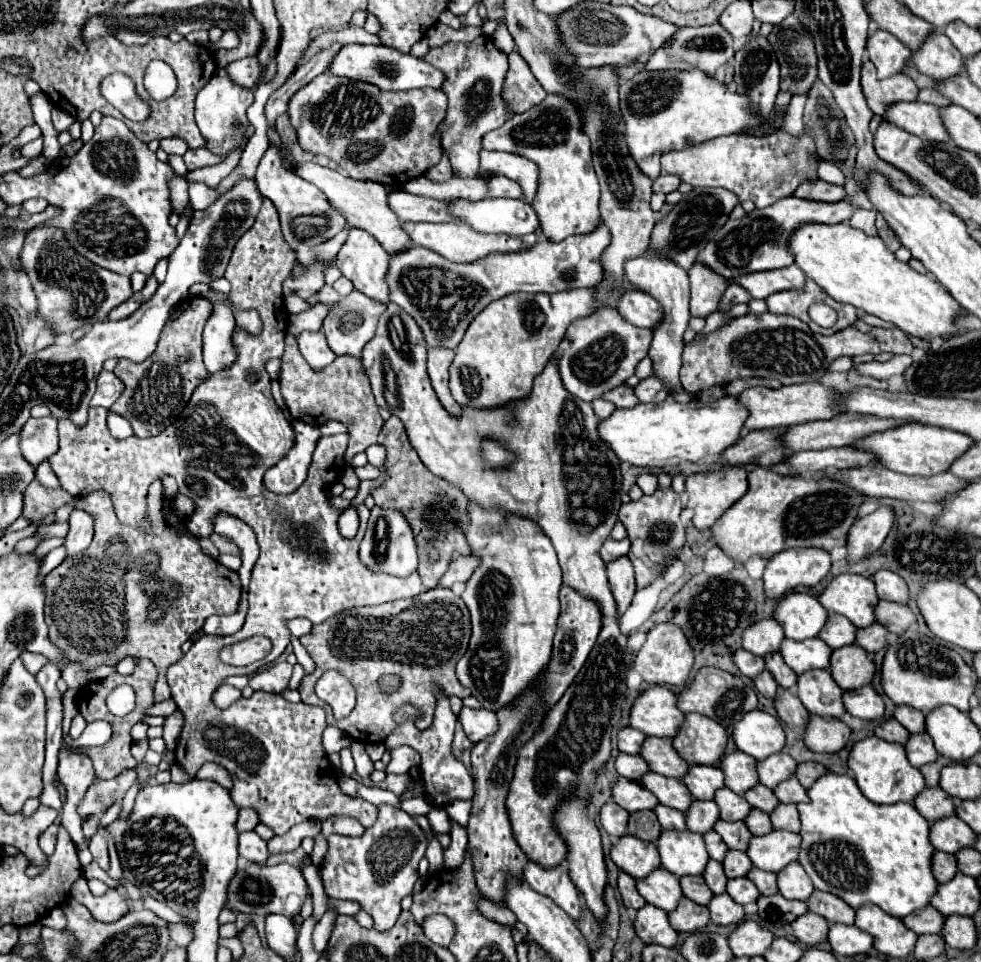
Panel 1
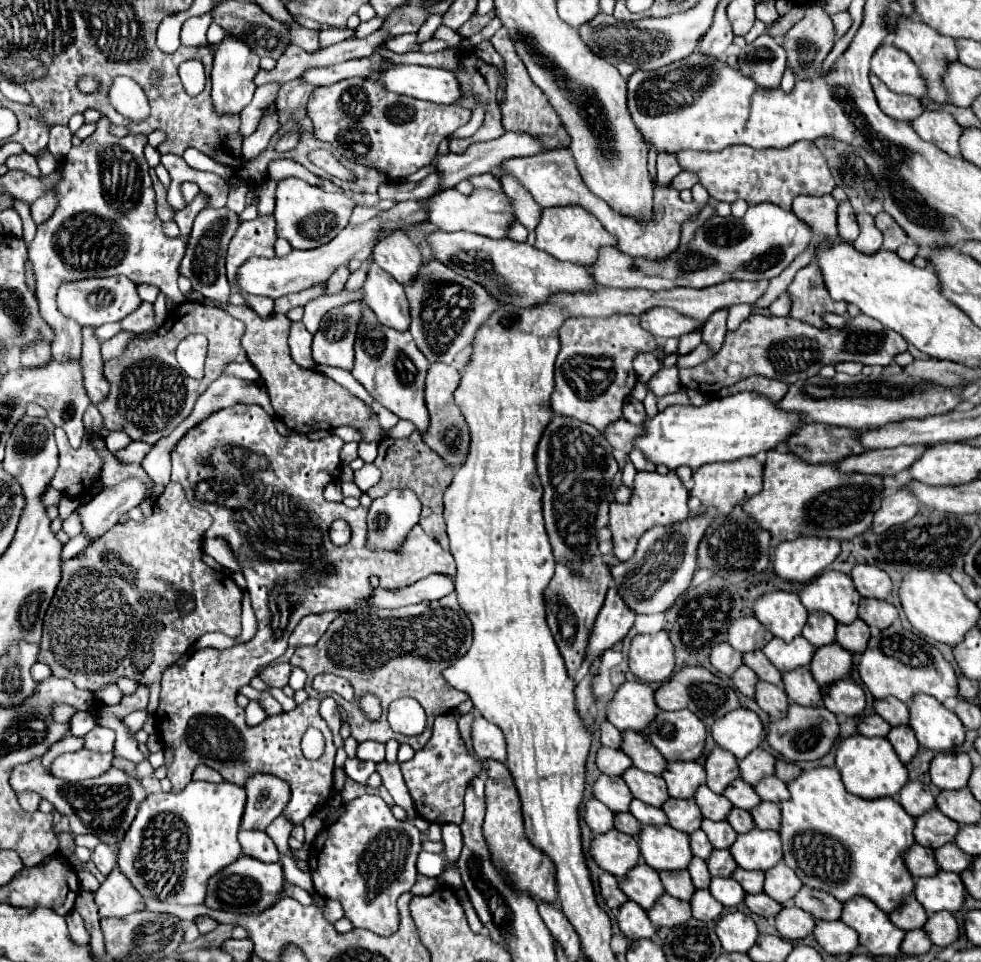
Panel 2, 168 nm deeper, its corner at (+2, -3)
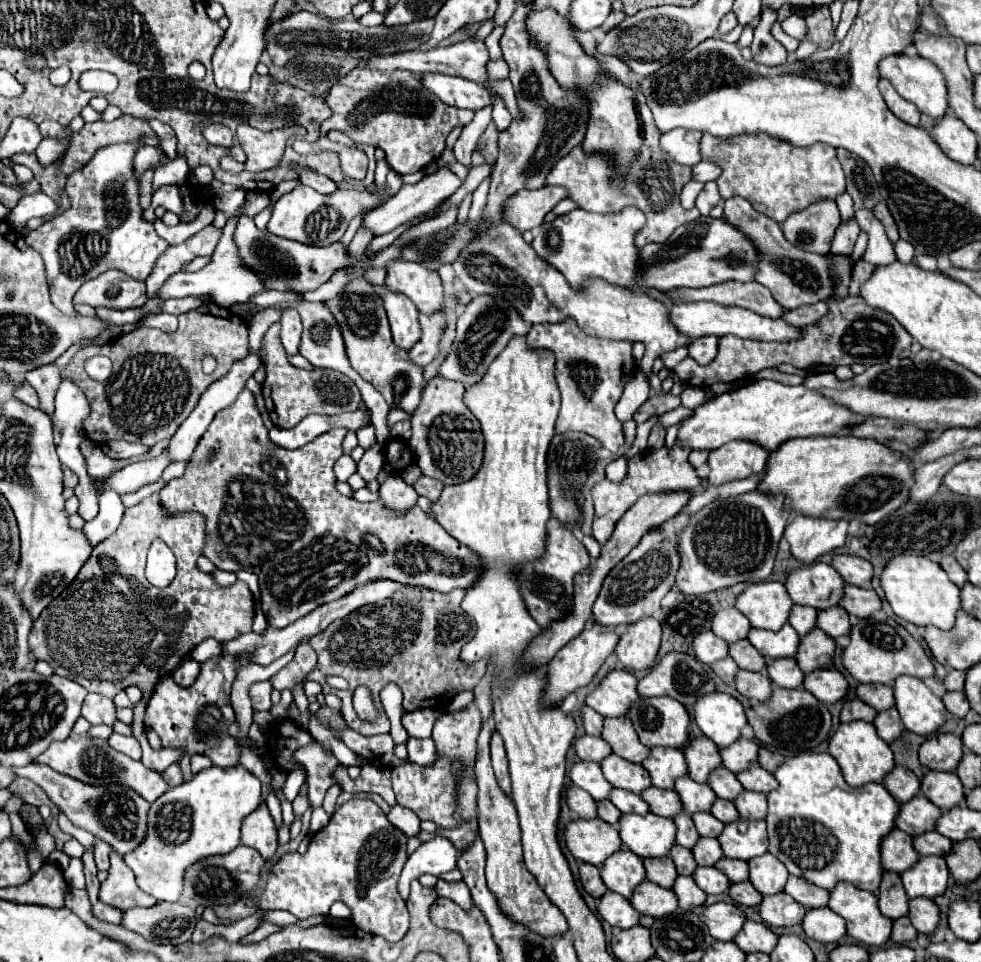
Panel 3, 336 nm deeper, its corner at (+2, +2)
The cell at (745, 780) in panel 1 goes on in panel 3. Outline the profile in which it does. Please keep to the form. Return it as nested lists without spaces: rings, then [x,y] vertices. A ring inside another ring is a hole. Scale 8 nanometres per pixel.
[[[710,738],[690,740],[690,744],[684,748],[684,756],[688,762],[690,778],[696,782],[708,782],[710,772],[722,764],[720,748],[714,746]]]

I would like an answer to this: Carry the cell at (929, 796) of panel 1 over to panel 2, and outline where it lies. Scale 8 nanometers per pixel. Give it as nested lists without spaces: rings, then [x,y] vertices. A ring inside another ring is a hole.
[[[908,781],[898,793],[898,801],[912,817],[920,817],[924,811],[936,807],[934,795],[920,781]]]

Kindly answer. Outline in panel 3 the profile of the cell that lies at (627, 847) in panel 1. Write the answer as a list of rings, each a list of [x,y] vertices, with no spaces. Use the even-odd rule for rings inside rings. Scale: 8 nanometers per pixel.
[[[600,818],[570,822],[564,830],[564,838],[574,858],[594,866],[602,866],[610,854],[616,854],[622,848],[618,830]]]

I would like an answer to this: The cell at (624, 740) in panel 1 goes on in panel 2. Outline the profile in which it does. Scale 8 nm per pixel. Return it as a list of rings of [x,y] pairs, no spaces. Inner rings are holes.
[[[604,721],[604,723],[600,725],[600,741],[602,741],[602,745],[606,745],[606,747],[620,749],[620,733],[618,733],[608,721]]]

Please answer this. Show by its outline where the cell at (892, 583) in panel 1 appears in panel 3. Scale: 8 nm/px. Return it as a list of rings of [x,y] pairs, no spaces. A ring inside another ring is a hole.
[[[836,554],[832,566],[842,574],[848,584],[854,586],[870,586],[874,576],[874,566],[870,566],[870,562],[866,562],[864,558],[852,554]]]

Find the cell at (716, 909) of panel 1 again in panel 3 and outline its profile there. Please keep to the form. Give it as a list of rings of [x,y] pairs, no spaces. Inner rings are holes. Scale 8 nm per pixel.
[[[678,876],[672,890],[676,892],[682,910],[696,910],[706,904],[706,892],[700,890],[690,876]]]

